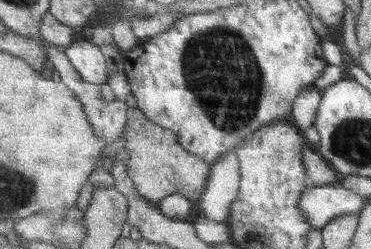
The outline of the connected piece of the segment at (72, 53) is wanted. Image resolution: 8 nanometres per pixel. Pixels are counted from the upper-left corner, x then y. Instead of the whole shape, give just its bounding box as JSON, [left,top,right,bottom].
[64,40,110,85]

